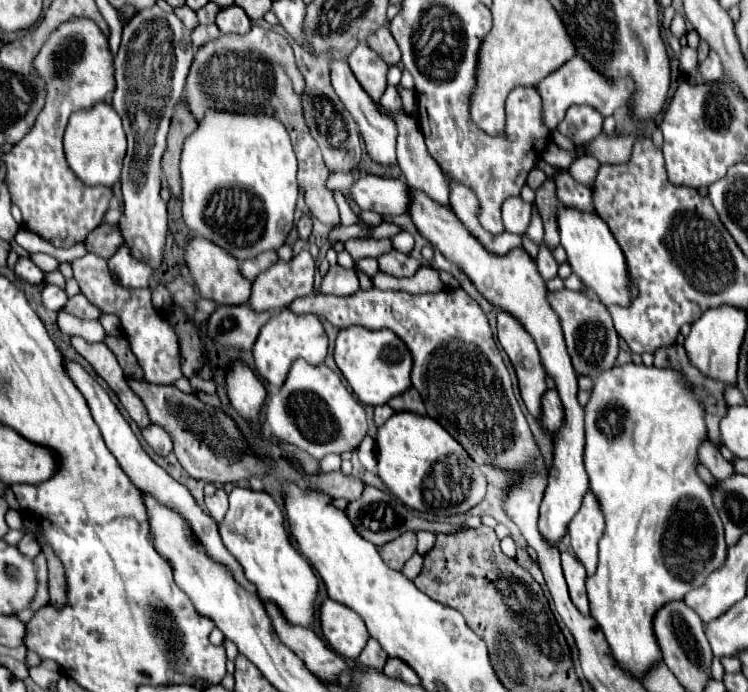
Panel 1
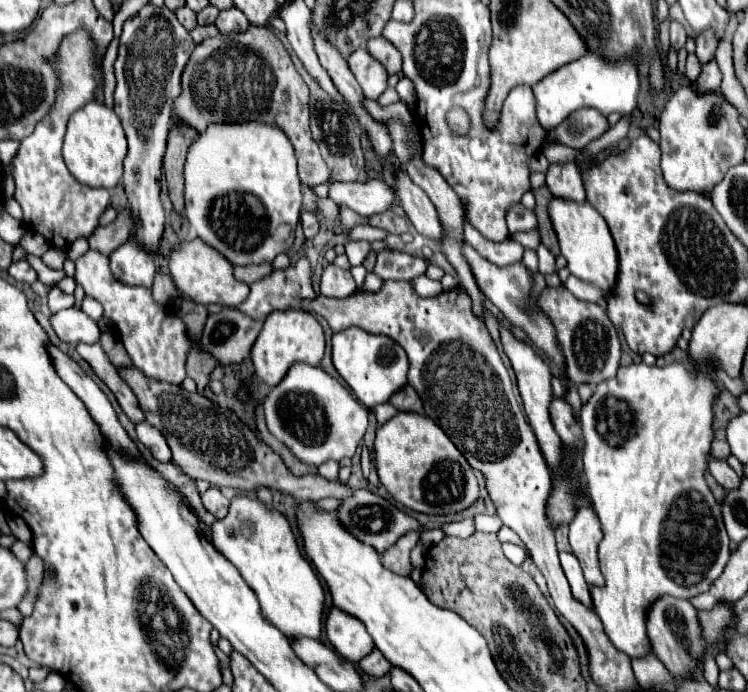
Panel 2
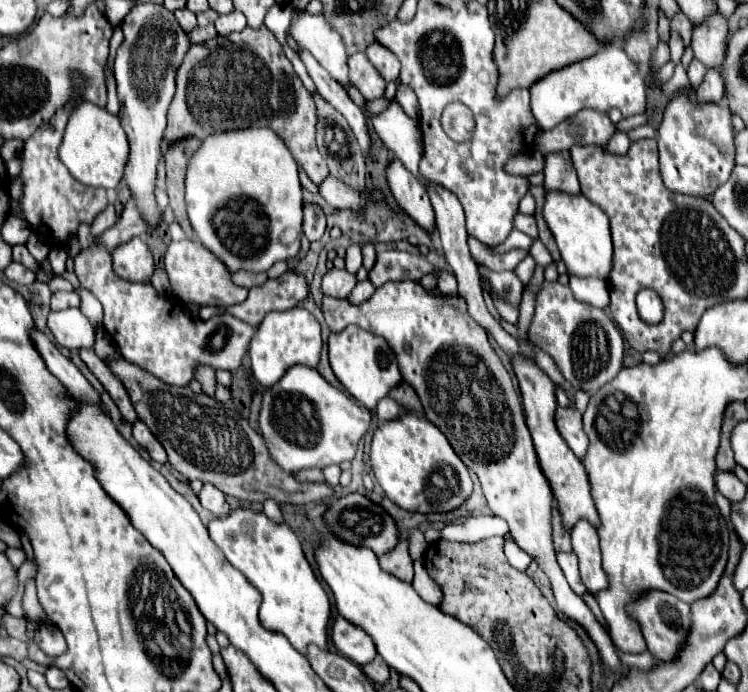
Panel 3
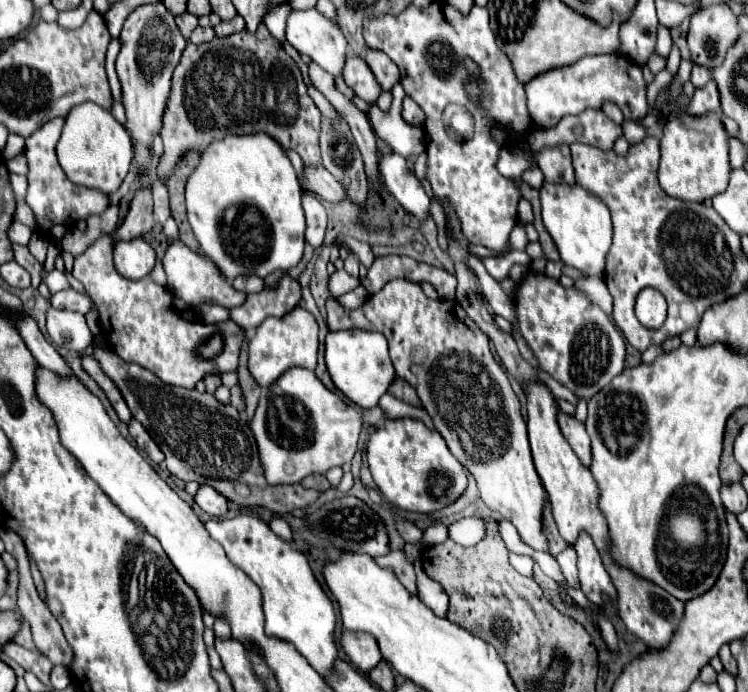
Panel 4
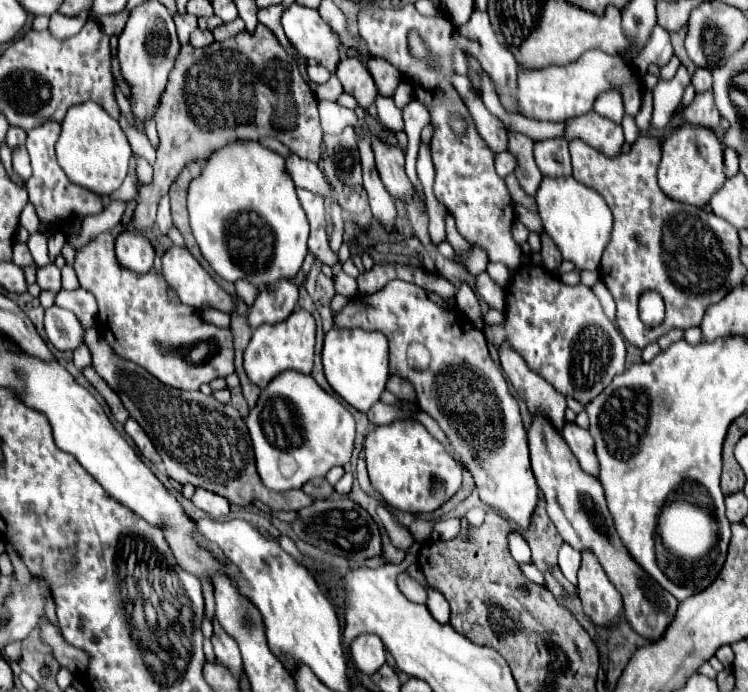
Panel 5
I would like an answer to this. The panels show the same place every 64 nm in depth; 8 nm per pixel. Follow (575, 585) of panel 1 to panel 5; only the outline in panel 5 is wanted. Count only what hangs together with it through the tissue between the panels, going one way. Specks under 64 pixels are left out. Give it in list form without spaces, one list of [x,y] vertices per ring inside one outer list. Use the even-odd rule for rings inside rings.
[[[564,544],[560,548],[560,554],[558,554],[558,566],[560,570],[564,572],[564,576],[572,582],[572,584],[578,584],[576,580],[576,572],[580,568],[580,552],[576,552],[572,546]]]

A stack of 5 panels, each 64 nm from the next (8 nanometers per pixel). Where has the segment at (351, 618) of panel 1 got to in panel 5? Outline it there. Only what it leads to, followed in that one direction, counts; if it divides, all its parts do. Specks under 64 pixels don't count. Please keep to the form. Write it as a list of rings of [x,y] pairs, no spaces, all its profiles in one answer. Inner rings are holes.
[[[374,634],[358,636],[356,640],[352,640],[350,652],[352,652],[352,660],[358,666],[358,670],[362,670],[368,676],[372,676],[386,660],[384,644]]]

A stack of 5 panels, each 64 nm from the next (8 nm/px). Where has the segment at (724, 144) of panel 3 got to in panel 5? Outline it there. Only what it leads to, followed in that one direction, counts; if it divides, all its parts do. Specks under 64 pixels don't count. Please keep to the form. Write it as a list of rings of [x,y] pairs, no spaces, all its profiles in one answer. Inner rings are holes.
[[[680,124],[668,138],[662,140],[662,162],[658,168],[658,184],[672,200],[704,208],[710,198],[724,186],[724,146],[714,130],[694,124]]]

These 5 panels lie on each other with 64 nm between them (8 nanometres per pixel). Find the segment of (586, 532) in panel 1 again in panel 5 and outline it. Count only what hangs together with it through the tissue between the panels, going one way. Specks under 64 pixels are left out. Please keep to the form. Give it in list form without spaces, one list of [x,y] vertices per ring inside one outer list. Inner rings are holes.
[[[584,550],[580,554],[582,562],[578,570],[578,598],[582,600],[584,612],[596,624],[616,624],[622,612],[620,592],[610,584],[594,552]]]

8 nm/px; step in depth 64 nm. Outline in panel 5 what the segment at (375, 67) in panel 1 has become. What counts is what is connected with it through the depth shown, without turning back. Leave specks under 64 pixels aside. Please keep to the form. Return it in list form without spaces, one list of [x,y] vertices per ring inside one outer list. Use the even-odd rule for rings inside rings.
[[[342,56],[338,70],[336,70],[336,76],[340,78],[344,90],[350,92],[362,108],[368,108],[376,100],[376,96],[378,96],[376,84],[360,58]]]

